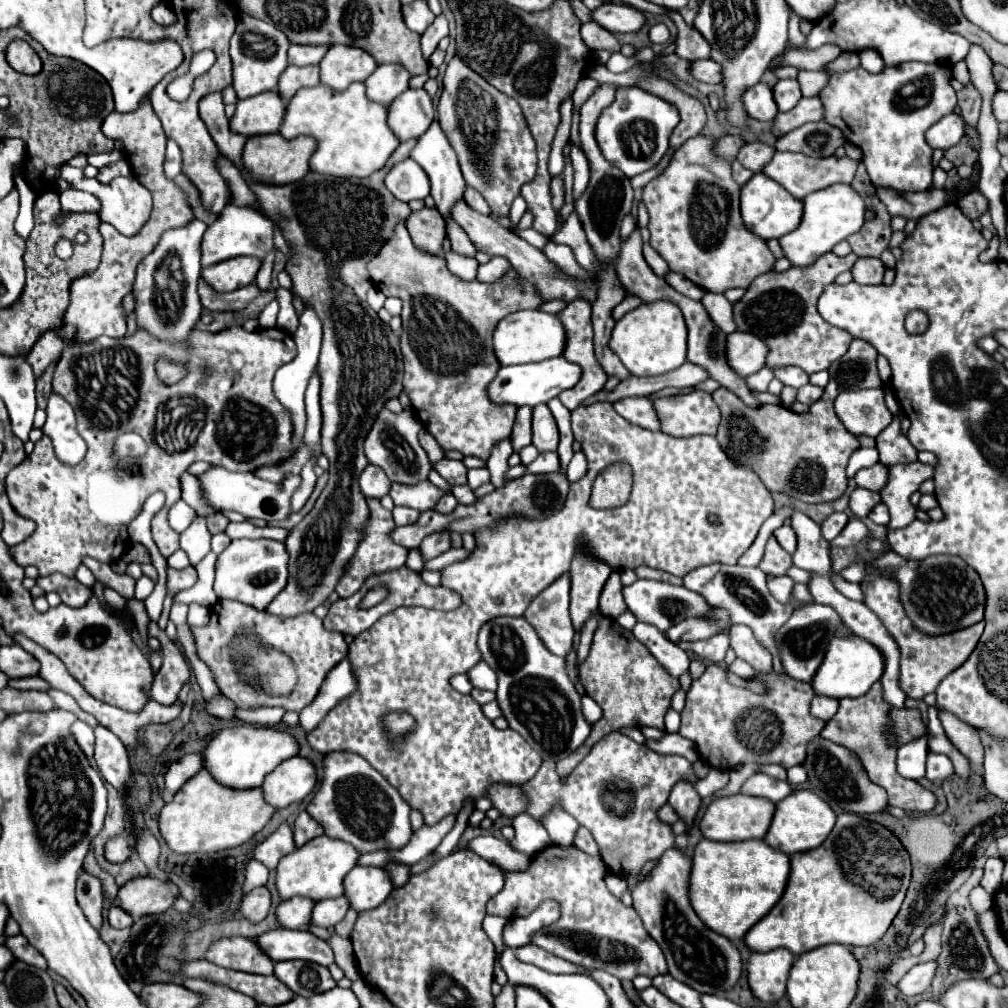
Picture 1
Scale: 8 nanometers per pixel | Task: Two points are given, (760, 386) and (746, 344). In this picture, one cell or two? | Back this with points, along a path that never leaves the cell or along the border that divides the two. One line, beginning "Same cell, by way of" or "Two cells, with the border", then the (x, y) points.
Two cells, with the border (746, 377), (751, 376), (751, 374), (757, 373), (759, 372), (759, 370), (762, 370), (766, 367)

